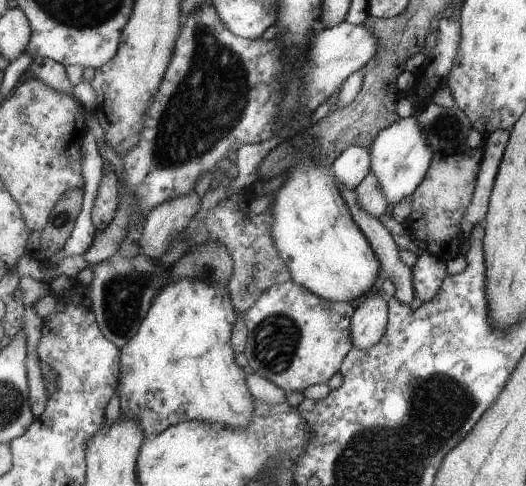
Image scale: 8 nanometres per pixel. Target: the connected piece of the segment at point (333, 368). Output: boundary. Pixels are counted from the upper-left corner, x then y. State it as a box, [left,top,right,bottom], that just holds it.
[243,280,356,392]

